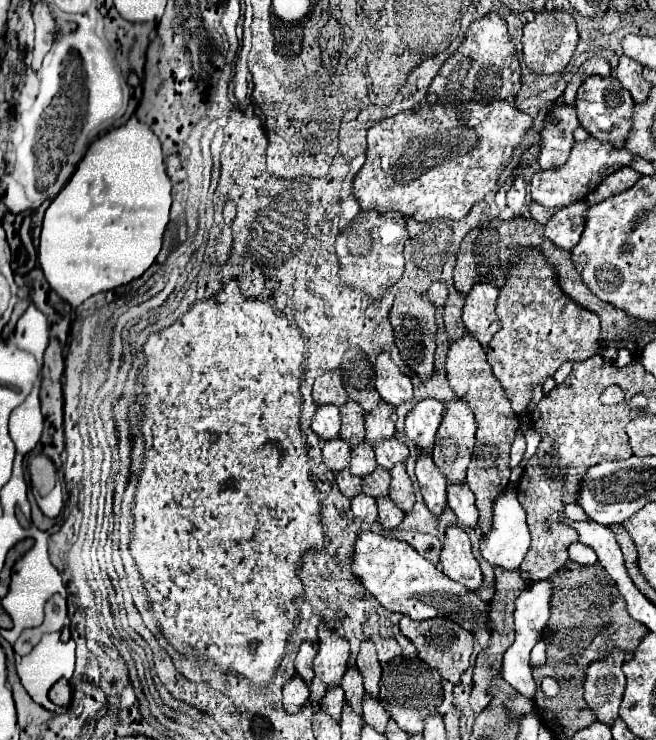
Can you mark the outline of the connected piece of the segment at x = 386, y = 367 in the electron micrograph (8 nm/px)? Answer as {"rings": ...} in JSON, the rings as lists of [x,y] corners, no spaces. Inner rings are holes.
{"rings":[[[382,352],[376,358],[376,390],[380,392],[382,400],[392,406],[400,406],[402,402],[412,400],[412,382],[402,370],[392,362],[392,358]]]}

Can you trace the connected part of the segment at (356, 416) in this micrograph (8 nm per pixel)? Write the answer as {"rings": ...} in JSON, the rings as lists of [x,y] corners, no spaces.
{"rings":[[[348,400],[346,404],[340,406],[340,418],[342,418],[342,428],[340,428],[340,438],[348,442],[350,446],[362,444],[364,440],[364,410]]]}

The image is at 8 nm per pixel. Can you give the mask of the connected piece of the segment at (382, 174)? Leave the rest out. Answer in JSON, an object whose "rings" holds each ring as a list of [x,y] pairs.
{"rings":[[[496,100],[488,104],[436,102],[432,106],[422,106],[380,120],[368,130],[366,162],[354,178],[354,196],[358,198],[362,210],[396,210],[402,216],[414,218],[418,222],[426,222],[432,218],[460,220],[476,202],[480,202],[488,192],[496,190],[496,180],[500,172],[508,166],[514,148],[520,144],[522,136],[530,126],[532,118],[506,100]]]}

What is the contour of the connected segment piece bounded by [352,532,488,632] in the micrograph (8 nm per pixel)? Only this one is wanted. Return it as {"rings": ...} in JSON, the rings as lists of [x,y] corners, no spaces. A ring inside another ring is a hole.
{"rings":[[[362,532],[354,542],[352,574],[362,586],[390,612],[400,612],[412,620],[428,620],[446,616],[472,632],[476,626],[488,624],[488,604],[472,590],[444,576],[432,562],[422,558],[408,542],[382,536],[378,532]]]}

